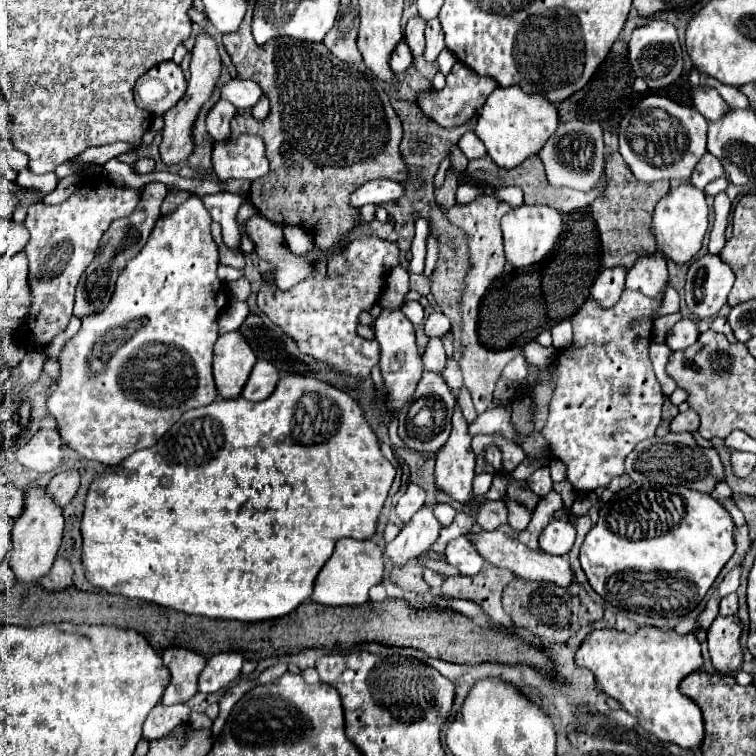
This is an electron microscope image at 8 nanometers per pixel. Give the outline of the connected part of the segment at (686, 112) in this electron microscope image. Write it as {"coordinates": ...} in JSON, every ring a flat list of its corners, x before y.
{"coordinates":[[664,96,642,98,620,122,620,154,628,162,632,174,640,182,678,180,688,182,696,162,706,152,706,118,694,110,680,106]]}

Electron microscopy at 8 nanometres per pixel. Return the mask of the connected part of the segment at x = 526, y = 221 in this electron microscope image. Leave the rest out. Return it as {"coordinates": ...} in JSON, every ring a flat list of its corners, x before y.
{"coordinates":[[518,206,512,208,502,218,502,234,504,234,504,252,506,262,514,268,524,268,540,262,558,242,562,234,562,214,548,206]]}

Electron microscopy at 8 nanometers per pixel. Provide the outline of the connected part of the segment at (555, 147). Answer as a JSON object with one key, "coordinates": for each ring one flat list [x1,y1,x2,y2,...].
{"coordinates":[[560,122,556,132,538,154,546,166,546,176,552,186,570,186,576,190,590,190,604,174,604,142,602,128,596,122]]}

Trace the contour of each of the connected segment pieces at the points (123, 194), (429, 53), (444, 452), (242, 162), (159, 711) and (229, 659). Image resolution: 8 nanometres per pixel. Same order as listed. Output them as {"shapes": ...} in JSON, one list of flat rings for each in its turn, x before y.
{"shapes":[[[94,178,82,182,82,188,58,206,48,206,44,202,34,202,28,206,24,226,30,232,30,242,26,244,24,252,30,262,28,282,32,306,26,320,32,322,24,324,24,344,28,340,28,346,48,346,54,336,66,330,72,318,74,290,80,276,92,262,102,234,116,218,128,216,134,210,136,202,138,190,118,188,108,180]],[[438,18,430,20,426,24,426,50,424,50,424,60,426,62,436,62,438,54,446,48,444,44,444,32,438,22]],[[458,406,452,416,452,426,454,428,448,442,438,452,434,478,440,492,448,494,456,502,468,502,472,498,476,454,470,448,472,438,466,432,468,422]],[[238,136,214,144,212,168,218,180,256,180,268,174,270,162,266,156,266,146,260,136]],[[156,704,144,722,144,738,146,740,162,738,164,734,170,734,176,726,180,726,180,722,188,722,188,718,190,708,186,704,176,706]],[[222,652,212,656,200,674,200,682,198,682,200,692,214,694,230,686,240,676,242,662,244,662,244,656,238,652]]]}

